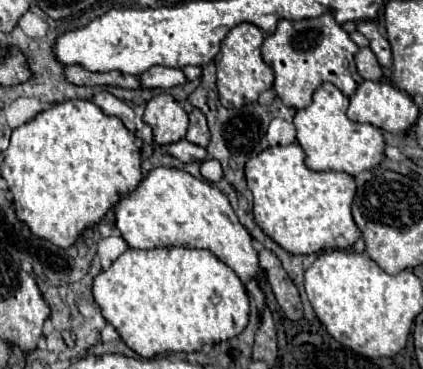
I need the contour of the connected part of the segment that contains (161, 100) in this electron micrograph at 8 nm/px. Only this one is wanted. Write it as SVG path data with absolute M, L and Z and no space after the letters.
M161 93L147 103L143 121L153 129L153 141L159 145L181 141L189 127L187 113L169 93Z

